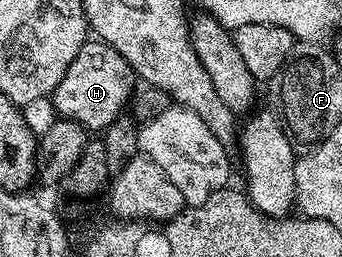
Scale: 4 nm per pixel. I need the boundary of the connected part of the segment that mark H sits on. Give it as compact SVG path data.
M89 41L78 49L78 57L70 61L70 69L58 81L50 96L59 118L72 119L89 132L103 132L119 115L125 114L134 94L132 66L109 43Z

